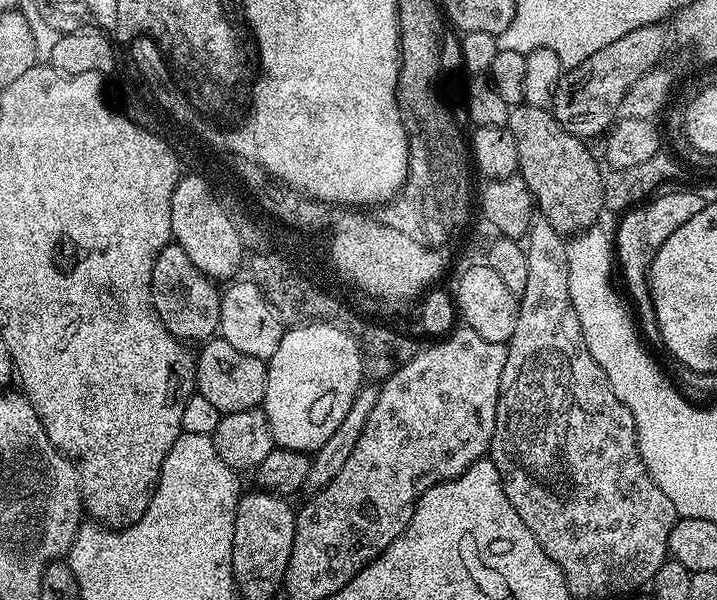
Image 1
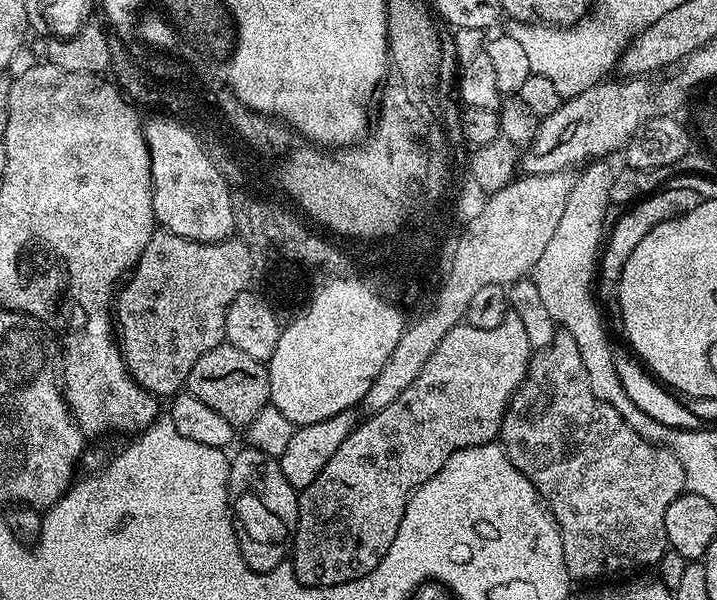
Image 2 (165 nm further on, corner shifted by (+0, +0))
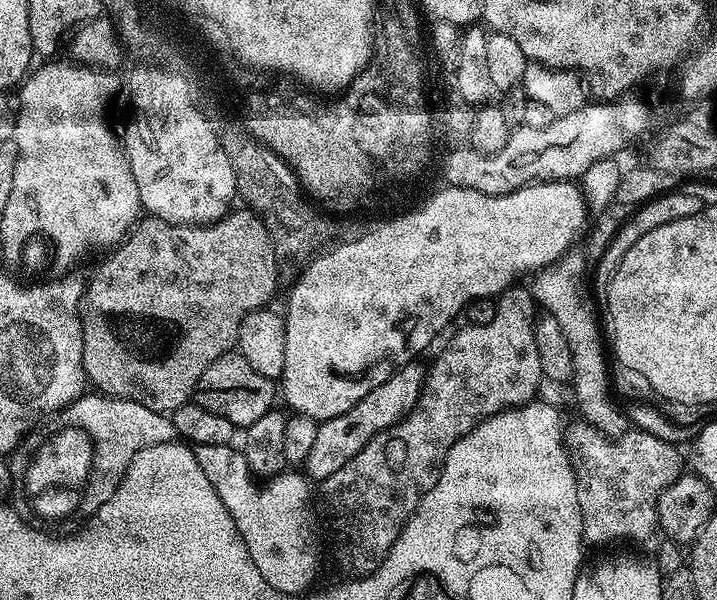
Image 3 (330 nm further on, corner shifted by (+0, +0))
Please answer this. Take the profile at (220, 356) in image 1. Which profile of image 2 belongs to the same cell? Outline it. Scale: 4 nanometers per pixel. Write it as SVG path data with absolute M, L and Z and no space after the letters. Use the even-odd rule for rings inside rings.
M227 342L214 346L214 350L206 350L206 354L194 362L194 370L190 370L186 388L194 398L206 402L210 410L222 414L222 418L234 426L247 426L270 404L267 367L261 361L250 358L250 354L238 350L238 346Z

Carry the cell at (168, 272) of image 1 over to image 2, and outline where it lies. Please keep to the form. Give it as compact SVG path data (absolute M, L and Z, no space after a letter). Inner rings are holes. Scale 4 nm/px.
M156 231L114 297L114 324L118 329L120 353L138 386L157 398L177 395L187 385L194 362L198 362L206 350L214 350L214 346L225 343L226 310L230 310L228 239L203 244L173 232Z

